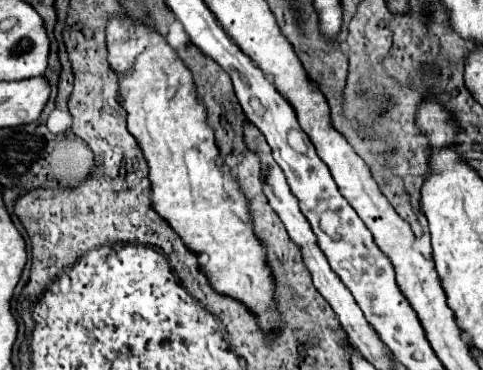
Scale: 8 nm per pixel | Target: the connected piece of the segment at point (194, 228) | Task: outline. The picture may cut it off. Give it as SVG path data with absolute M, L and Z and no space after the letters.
M112 19L108 23L106 43L110 67L116 67L114 71L120 75L120 99L128 111L130 133L136 135L150 167L154 209L174 227L190 251L208 257L208 263L202 263L202 269L218 293L246 303L246 307L260 317L262 329L278 327L280 317L274 307L274 283L270 269L266 267L266 251L258 239L254 239L246 199L236 179L218 157L214 135L206 125L206 109L196 99L190 71L184 67L178 55L174 55L174 49L166 43L164 35L148 29L142 23L134 23L132 19Z

